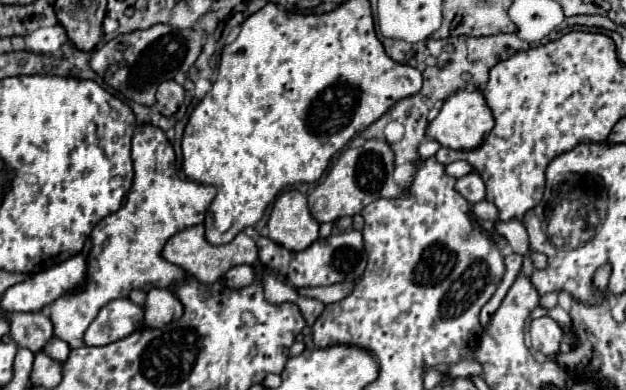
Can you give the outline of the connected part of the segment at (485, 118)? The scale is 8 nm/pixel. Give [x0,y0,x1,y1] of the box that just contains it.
[427,90,495,150]

